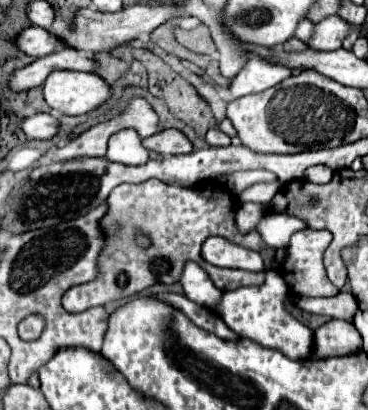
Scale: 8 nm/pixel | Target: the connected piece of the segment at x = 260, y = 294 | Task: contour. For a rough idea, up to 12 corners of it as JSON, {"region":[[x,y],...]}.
{"region":[[289,289],[223,293],[215,311],[239,337],[289,359],[309,359],[315,337],[285,311]]}

